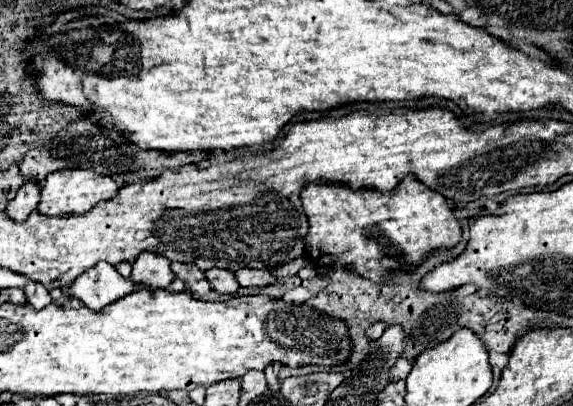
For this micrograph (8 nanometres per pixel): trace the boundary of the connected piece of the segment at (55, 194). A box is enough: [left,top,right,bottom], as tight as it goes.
[37,170,117,216]

